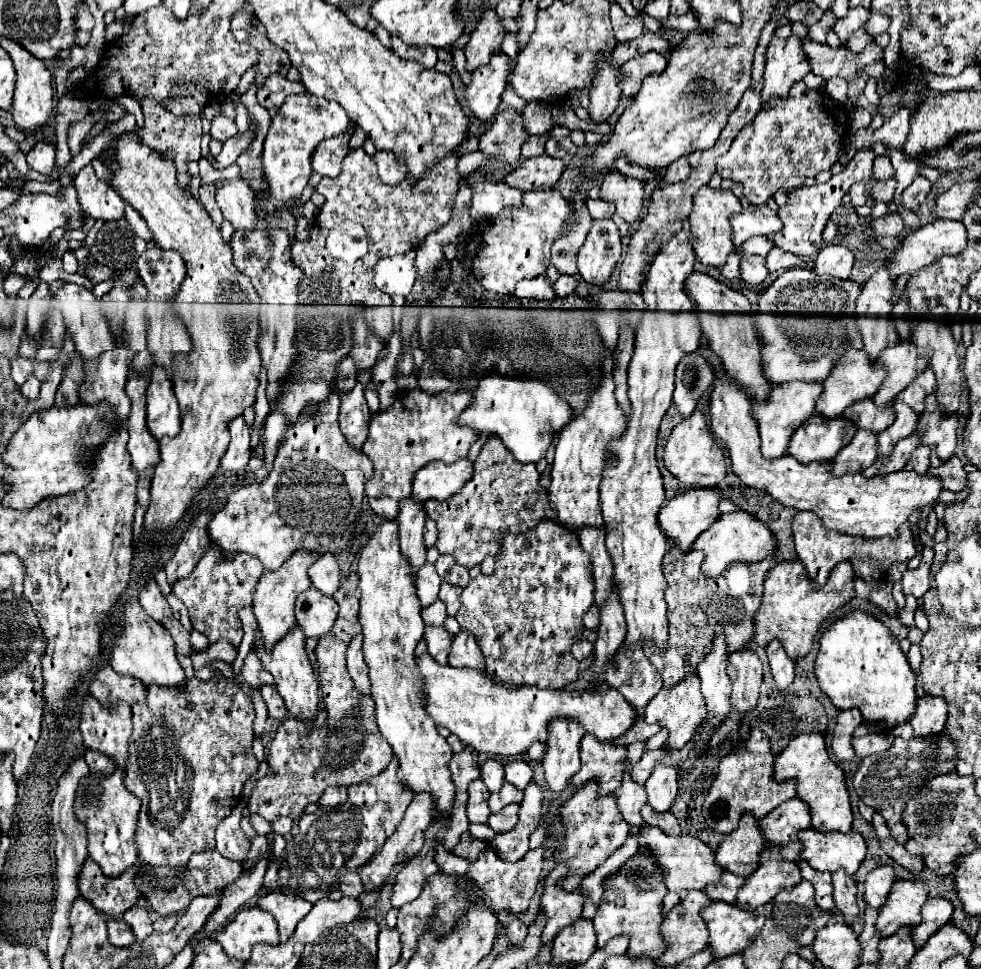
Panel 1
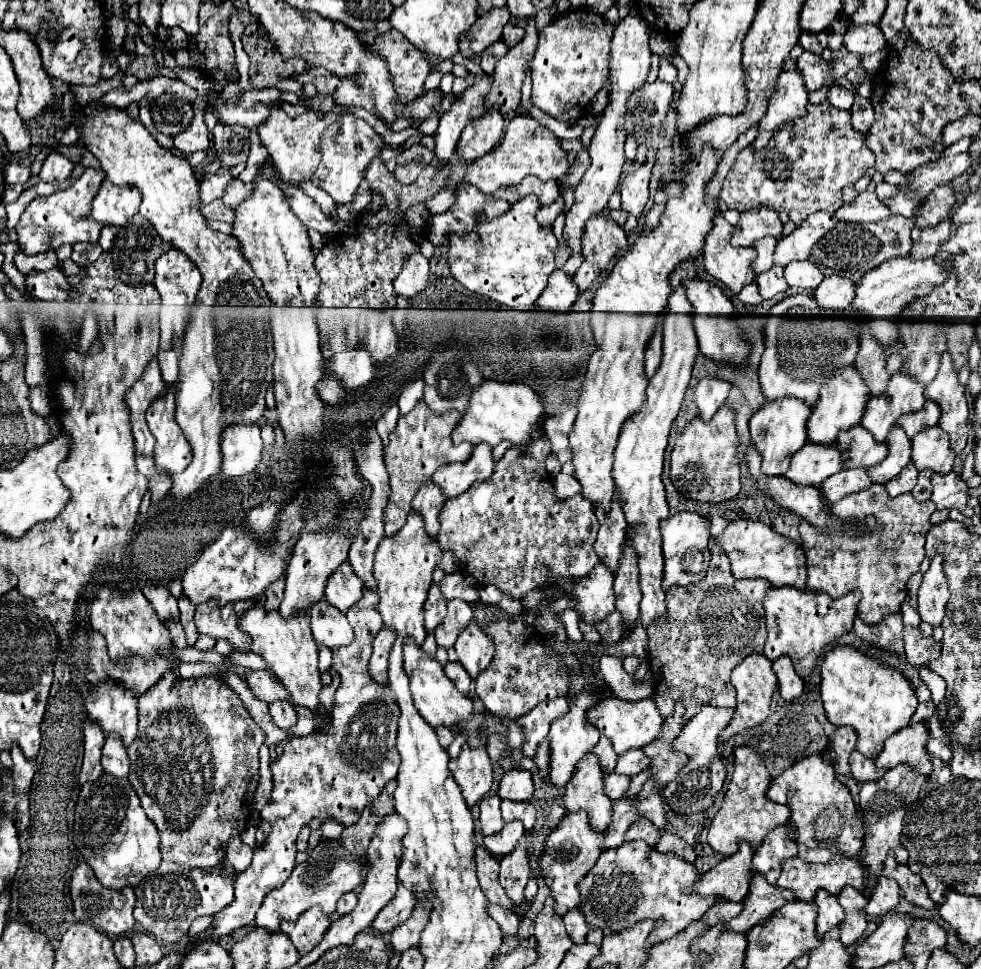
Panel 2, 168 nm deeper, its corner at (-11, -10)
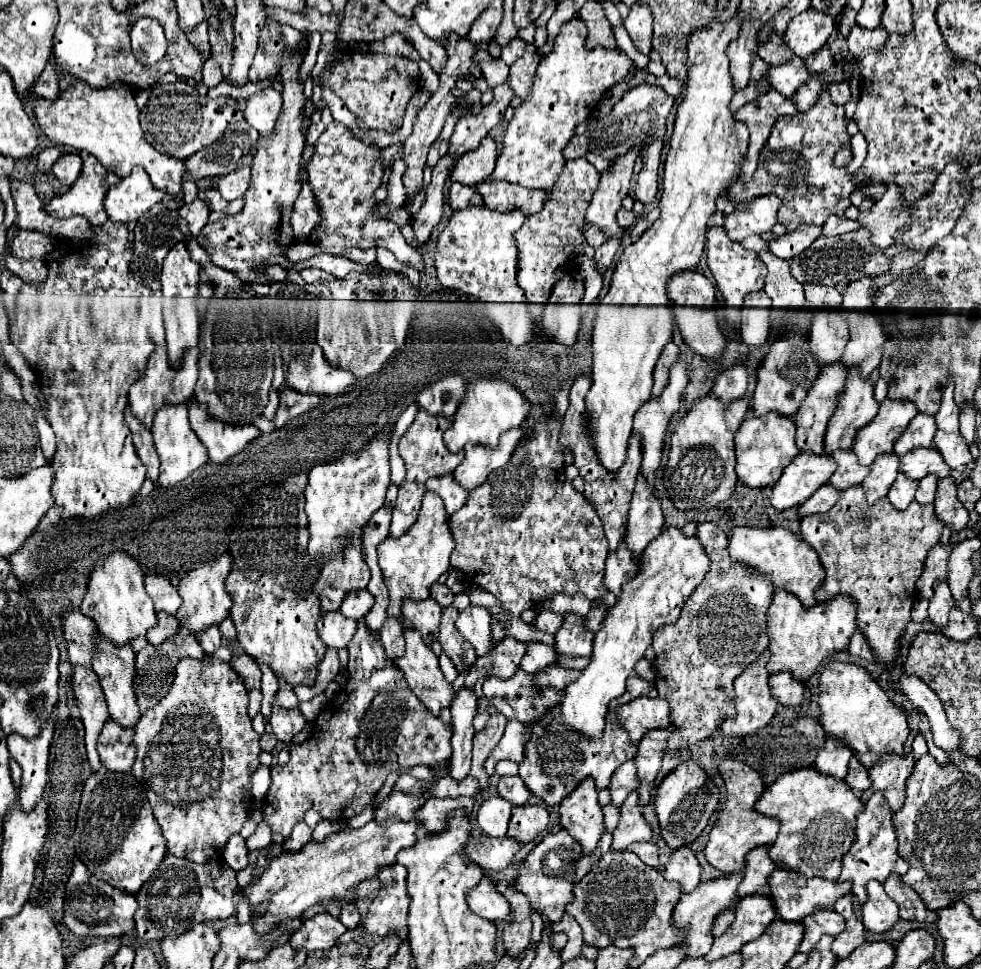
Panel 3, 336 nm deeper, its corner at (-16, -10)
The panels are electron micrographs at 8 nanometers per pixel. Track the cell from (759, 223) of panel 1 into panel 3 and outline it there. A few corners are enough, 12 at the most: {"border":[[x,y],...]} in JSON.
{"border":[[760,196],[724,216],[734,242],[770,232],[780,198]]}

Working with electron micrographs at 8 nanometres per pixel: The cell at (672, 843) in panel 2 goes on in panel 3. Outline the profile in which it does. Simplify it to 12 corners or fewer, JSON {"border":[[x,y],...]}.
{"border":[[690,848],[672,852],[664,878],[682,892],[700,884],[700,864]]}

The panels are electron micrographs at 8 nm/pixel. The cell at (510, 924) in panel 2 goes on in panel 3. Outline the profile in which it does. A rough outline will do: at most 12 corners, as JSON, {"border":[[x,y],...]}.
{"border":[[484,876],[468,890],[466,904],[476,916],[504,920],[506,898]]}

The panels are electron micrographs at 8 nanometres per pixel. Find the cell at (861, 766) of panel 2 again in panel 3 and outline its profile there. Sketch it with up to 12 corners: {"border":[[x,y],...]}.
{"border":[[850,758],[844,782],[864,792],[870,788],[868,770]]}

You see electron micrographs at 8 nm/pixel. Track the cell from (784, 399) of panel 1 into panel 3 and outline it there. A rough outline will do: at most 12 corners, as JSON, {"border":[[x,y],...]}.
{"border":[[748,418],[736,432],[736,474],[772,486],[798,454],[794,420]]}

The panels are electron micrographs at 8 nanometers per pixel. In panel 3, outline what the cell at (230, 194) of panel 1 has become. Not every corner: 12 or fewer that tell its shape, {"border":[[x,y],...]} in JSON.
{"border":[[250,166],[224,174],[218,192],[226,200],[244,196],[250,184]]}

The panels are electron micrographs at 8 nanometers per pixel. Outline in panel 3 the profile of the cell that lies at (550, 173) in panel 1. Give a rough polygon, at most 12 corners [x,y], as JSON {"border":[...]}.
{"border":[[502,180],[476,186],[484,206],[496,212],[520,208],[530,216],[544,206],[544,190]]}

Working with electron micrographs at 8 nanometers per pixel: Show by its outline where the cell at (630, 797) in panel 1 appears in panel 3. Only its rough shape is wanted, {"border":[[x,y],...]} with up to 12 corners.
{"border":[[652,842],[630,844],[634,852],[650,868],[660,868],[658,848]]}

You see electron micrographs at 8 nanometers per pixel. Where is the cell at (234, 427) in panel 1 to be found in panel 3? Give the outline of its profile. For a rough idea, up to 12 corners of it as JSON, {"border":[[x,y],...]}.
{"border":[[188,400],[192,430],[216,464],[242,452],[260,430],[212,418]]}

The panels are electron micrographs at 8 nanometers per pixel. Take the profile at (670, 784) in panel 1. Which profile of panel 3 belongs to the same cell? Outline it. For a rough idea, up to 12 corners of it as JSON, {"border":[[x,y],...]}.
{"border":[[632,792],[620,808],[612,850],[650,842],[652,830]]}

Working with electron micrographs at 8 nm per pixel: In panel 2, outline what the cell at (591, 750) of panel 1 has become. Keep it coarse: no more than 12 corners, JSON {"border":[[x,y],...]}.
{"border":[[587,752],[563,794],[567,810],[585,810],[607,830],[613,802],[605,772]]}

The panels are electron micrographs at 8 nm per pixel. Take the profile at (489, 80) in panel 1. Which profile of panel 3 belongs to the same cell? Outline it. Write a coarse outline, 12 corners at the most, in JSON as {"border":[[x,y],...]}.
{"border":[[484,138],[458,160],[450,178],[476,186],[496,164],[496,144]]}

